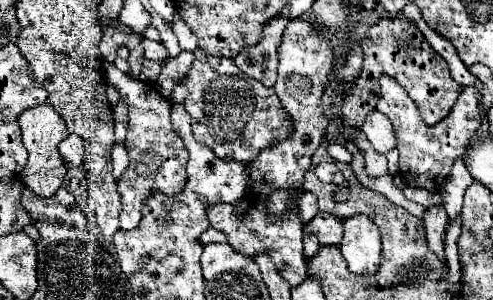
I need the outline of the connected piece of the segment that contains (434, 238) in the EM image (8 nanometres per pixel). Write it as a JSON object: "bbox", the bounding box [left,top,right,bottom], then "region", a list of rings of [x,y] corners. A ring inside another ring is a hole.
{"bbox":[424,207,446,259],"region":[[[430,207],[424,213],[424,227],[426,227],[426,243],[428,249],[438,257],[446,259],[444,255],[444,227],[446,227],[446,211],[442,207]]]}

